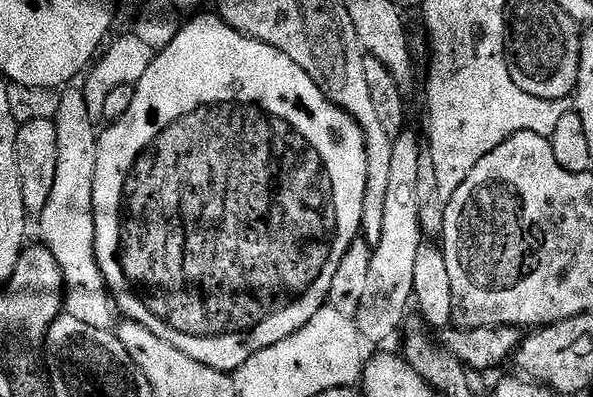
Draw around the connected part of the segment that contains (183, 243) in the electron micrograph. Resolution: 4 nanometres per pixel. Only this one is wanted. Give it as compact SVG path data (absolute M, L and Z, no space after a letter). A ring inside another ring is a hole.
M197 16L186 21L180 27L175 40L172 40L167 48L154 53L153 63L147 68L143 78L133 86L131 108L127 108L127 112L120 120L106 125L100 131L97 140L97 159L95 160L95 184L93 185L95 252L97 253L97 263L105 277L105 285L109 287L116 309L120 313L122 310L128 321L138 322L147 332L151 332L159 340L166 342L168 346L174 346L179 352L191 356L191 360L195 360L199 364L210 366L216 370L236 372L243 364L247 364L247 360L251 360L251 356L255 356L255 352L259 352L263 348L271 348L275 344L279 344L279 340L287 340L287 336L291 336L299 328L306 326L311 320L311 316L315 316L315 312L319 312L322 306L326 305L329 289L331 288L331 279L335 276L335 268L339 268L339 260L343 260L347 248L351 248L351 244L361 234L363 192L367 190L367 154L365 152L365 137L356 120L335 104L331 104L331 100L327 100L323 96L323 92L311 80L311 76L307 76L307 72L303 72L303 68L299 68L299 64L295 64L295 60L291 60L291 56L283 56L283 52L279 52L259 40L235 32L219 16L212 16L213 18L201 17Z

